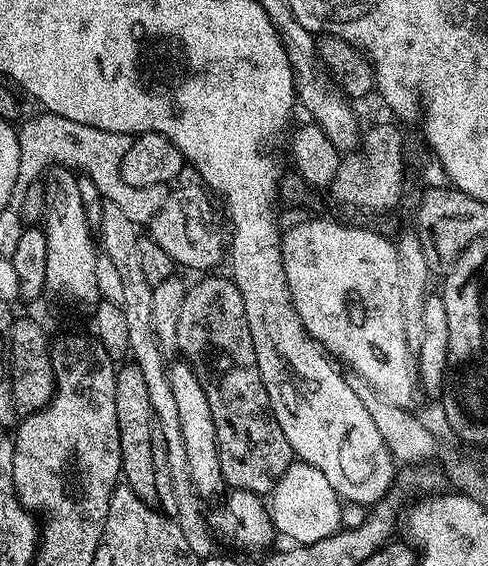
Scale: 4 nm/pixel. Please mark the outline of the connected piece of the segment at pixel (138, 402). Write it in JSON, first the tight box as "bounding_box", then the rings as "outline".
{"bounding_box":[115,360,157,503],"outline":[[[133,360],[124,361],[115,371],[115,403],[117,404],[117,432],[121,440],[122,481],[129,488],[133,488],[133,492],[137,492],[141,500],[154,503],[157,499],[157,472],[153,472],[153,428],[157,423],[153,403],[149,401],[149,388],[145,388],[145,375]]]}

